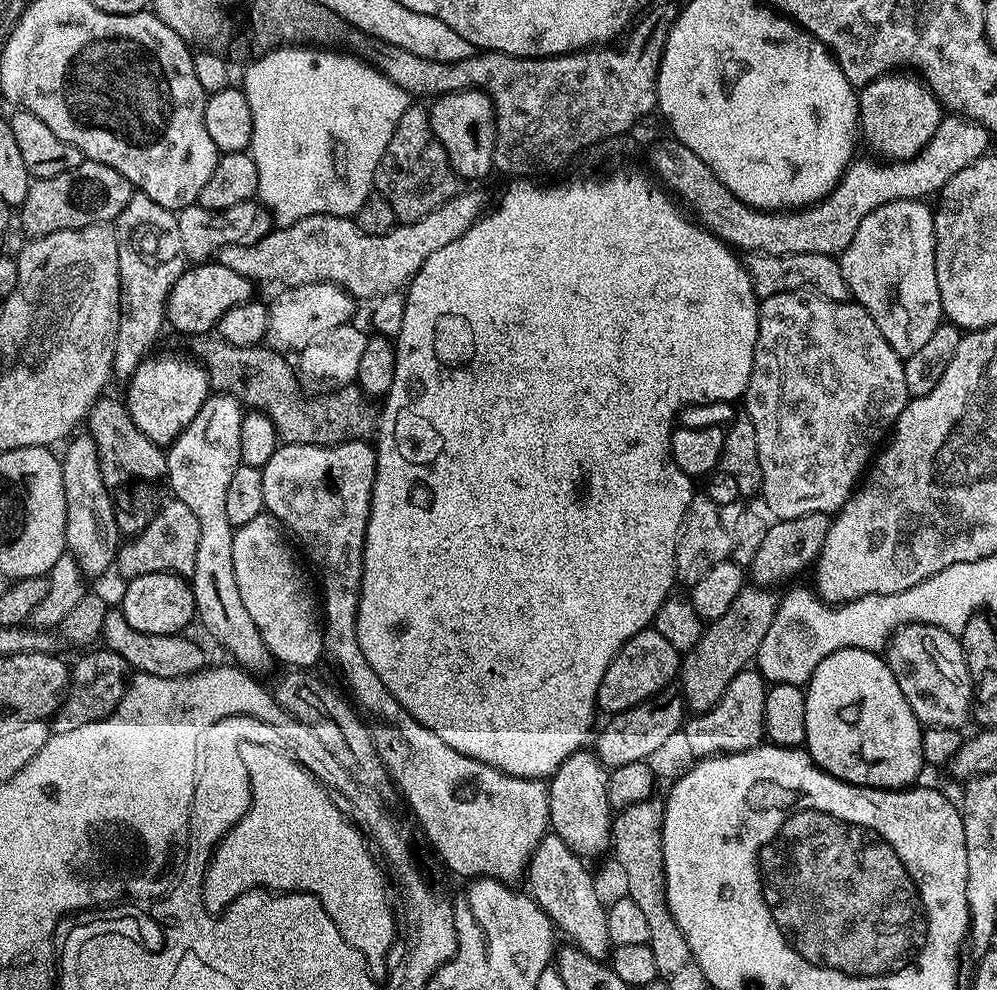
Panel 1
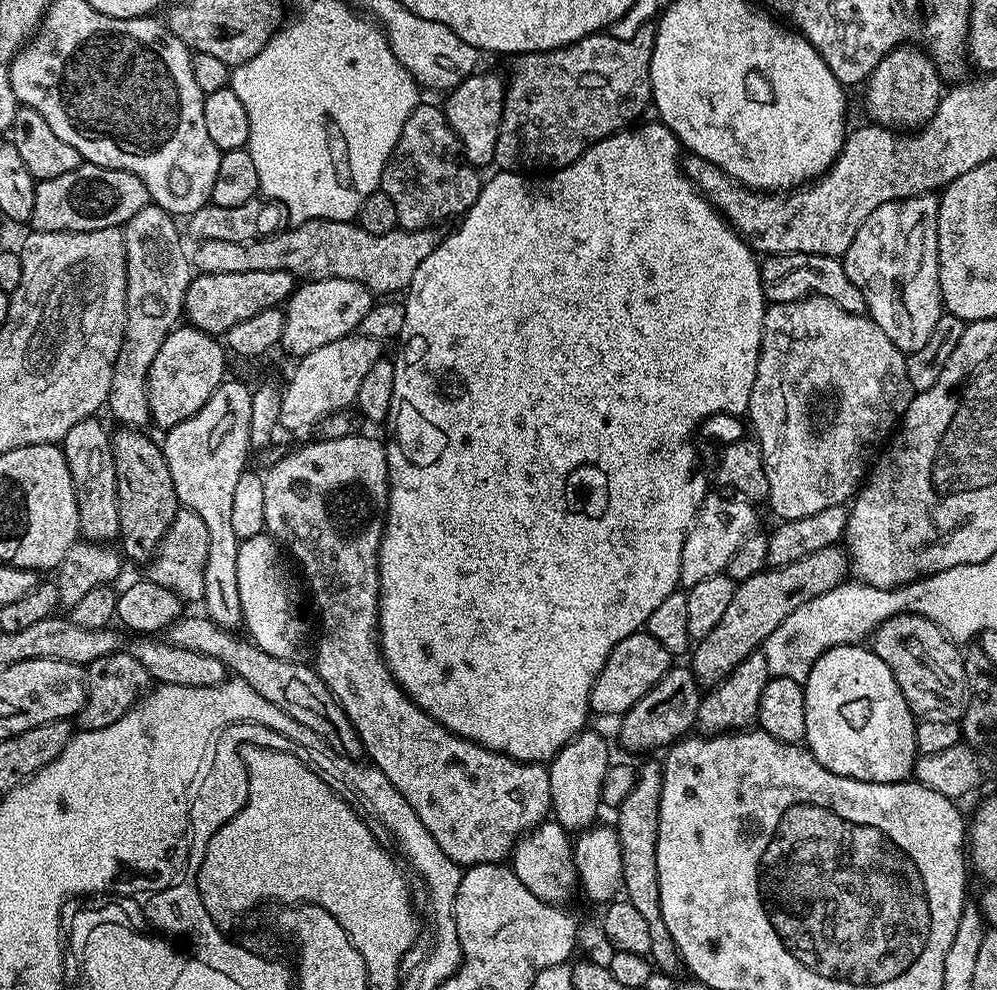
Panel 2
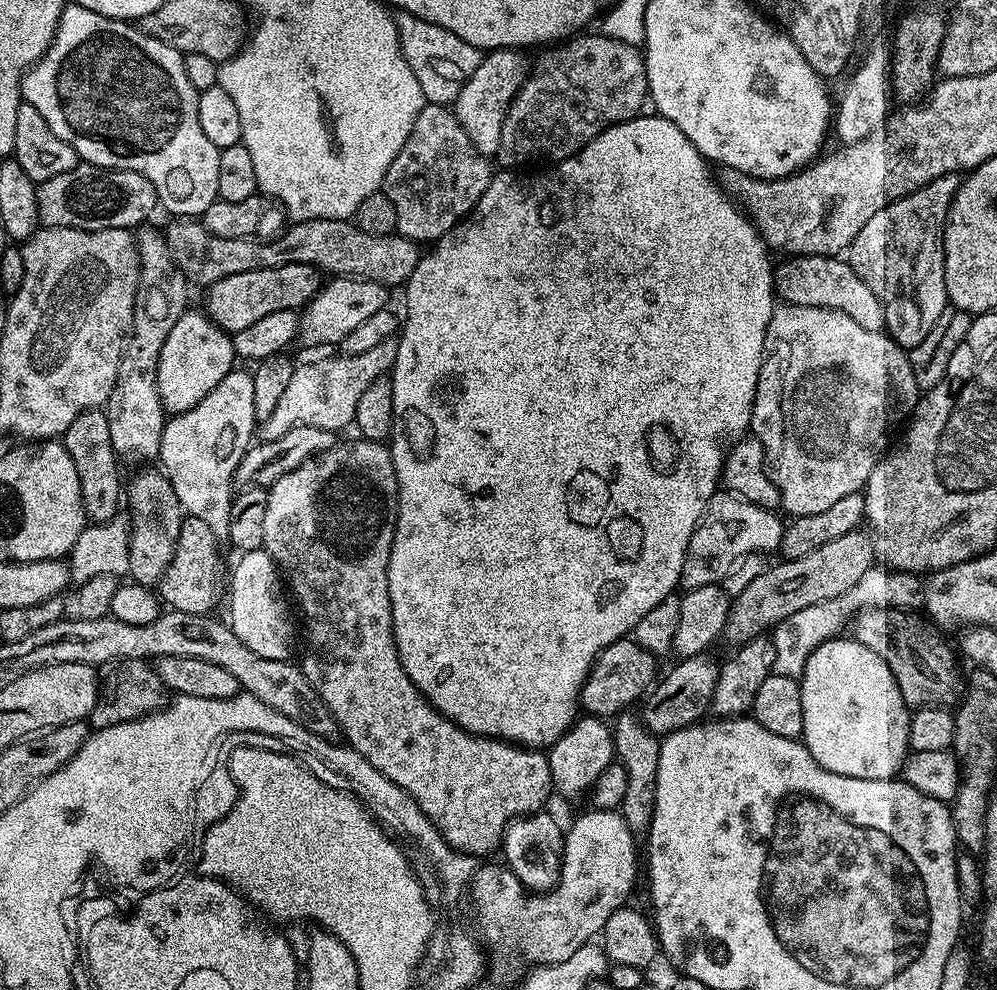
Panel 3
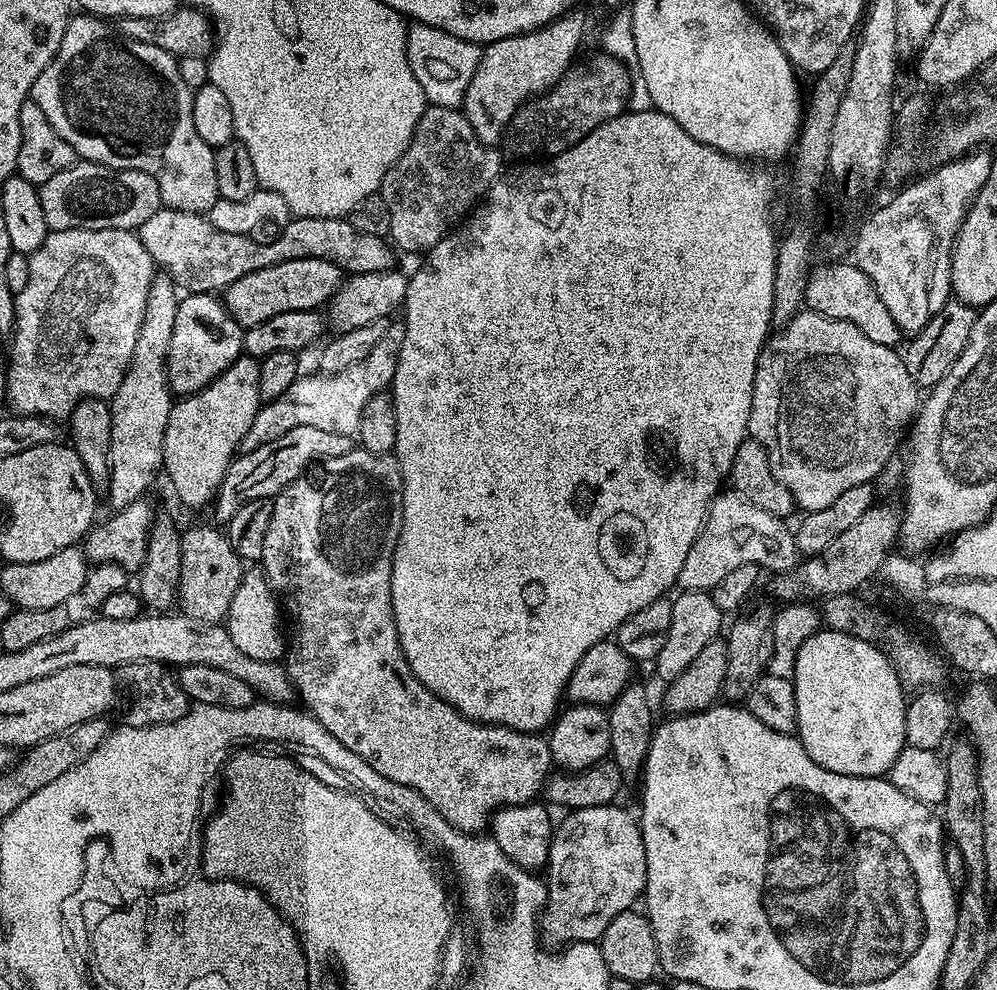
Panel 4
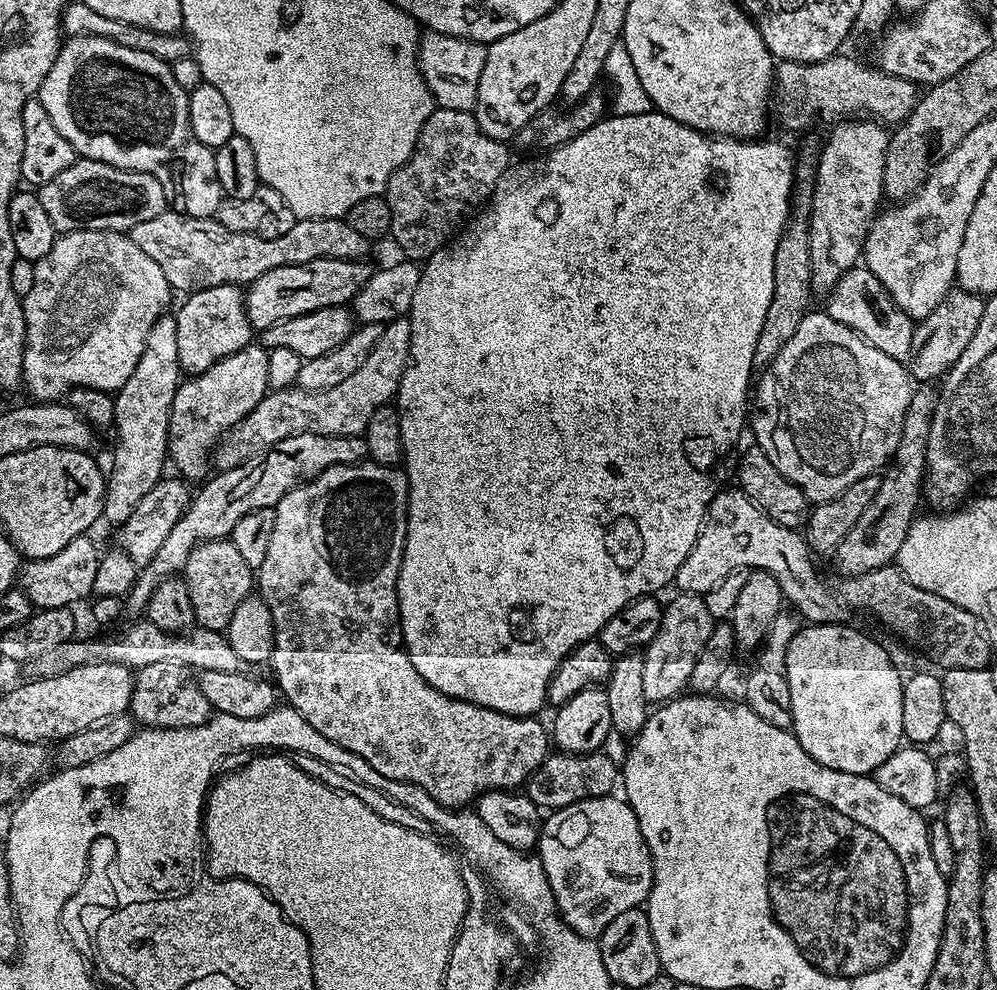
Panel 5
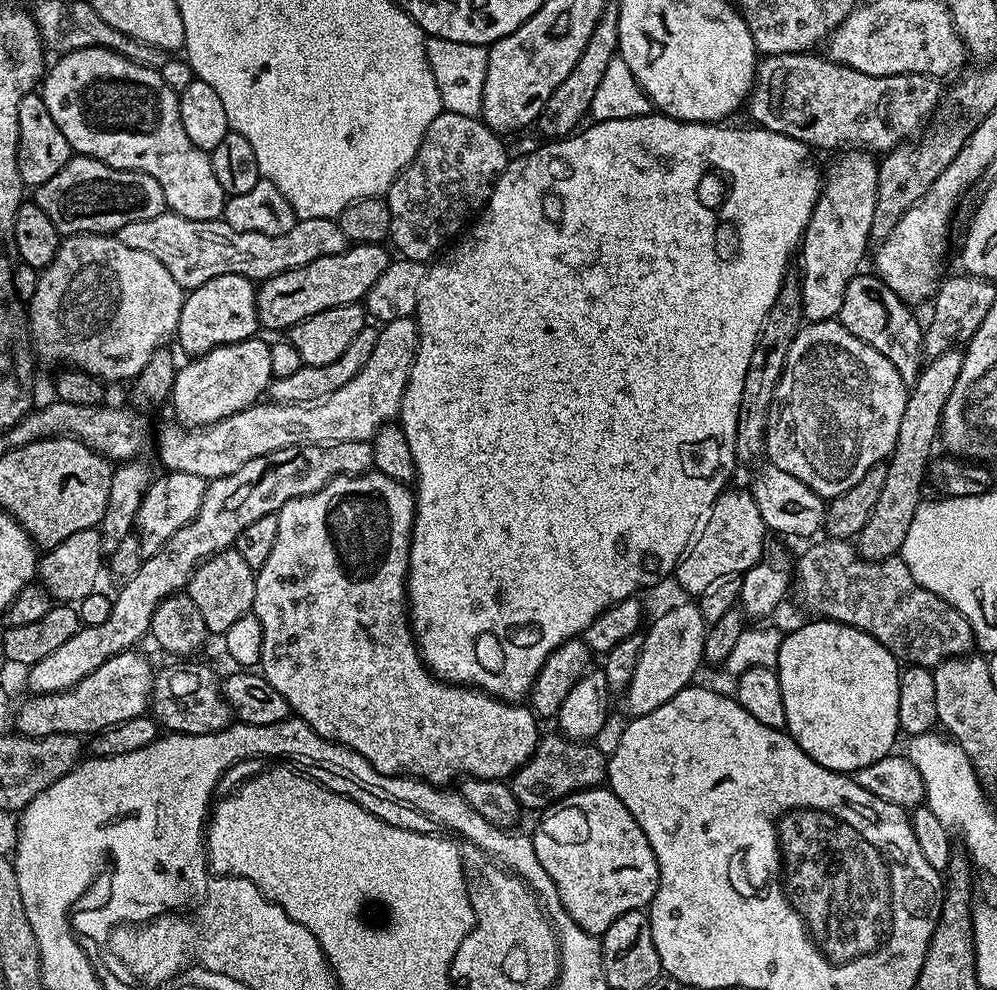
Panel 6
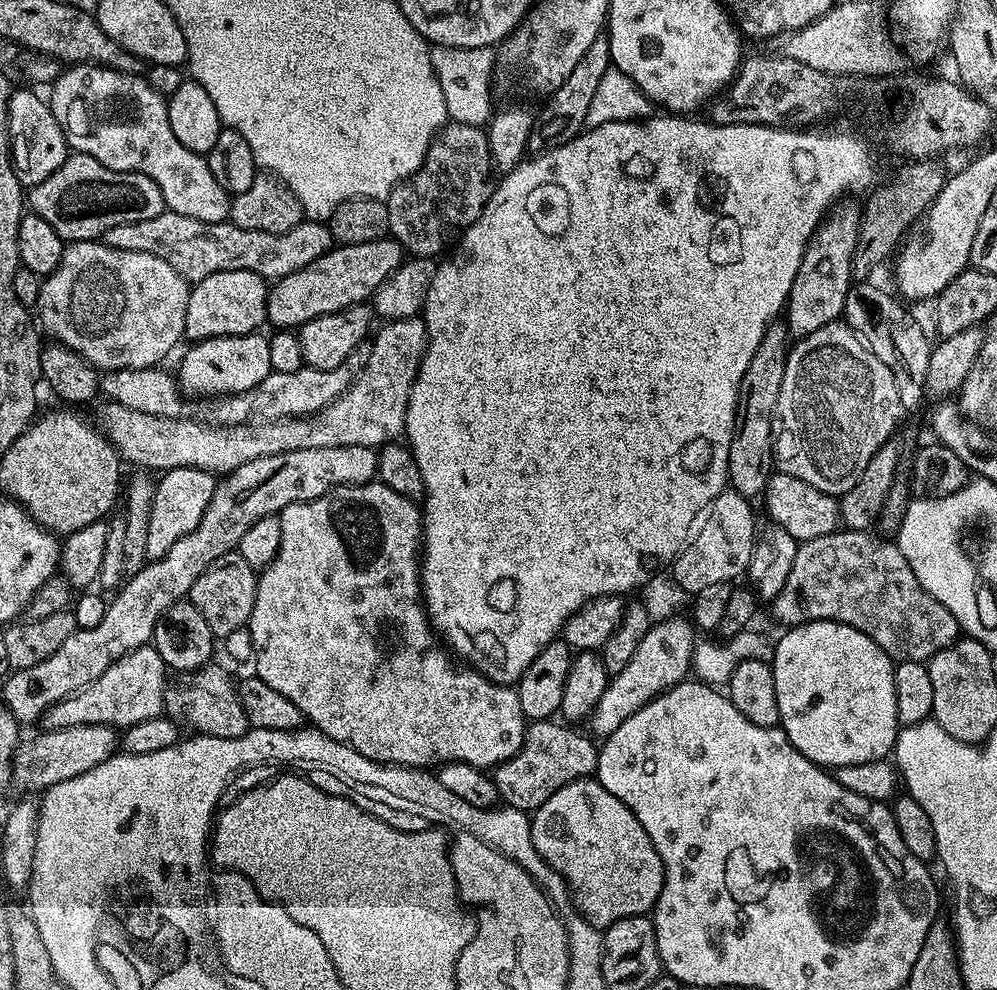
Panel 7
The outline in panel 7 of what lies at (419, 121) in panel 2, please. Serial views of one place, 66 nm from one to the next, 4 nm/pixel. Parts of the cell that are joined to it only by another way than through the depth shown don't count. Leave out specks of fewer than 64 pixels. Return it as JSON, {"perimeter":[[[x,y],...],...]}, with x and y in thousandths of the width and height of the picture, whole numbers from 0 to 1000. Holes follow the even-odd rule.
{"perimeter":[[[450,123],[442,129],[441,134],[437,136],[437,140],[429,149],[429,158],[423,164],[423,168],[414,178],[407,179],[402,186],[397,187],[387,199],[389,207],[389,233],[392,241],[398,242],[402,248],[405,249],[406,256],[413,261],[437,261],[437,258],[448,248],[452,247],[463,235],[471,229],[476,222],[483,216],[483,212],[487,208],[487,204],[493,198],[493,191],[495,189],[495,178],[493,182],[493,174],[495,175],[495,167],[493,165],[493,157],[491,156],[491,147],[489,146],[489,134],[484,128],[476,125],[459,125]]]}

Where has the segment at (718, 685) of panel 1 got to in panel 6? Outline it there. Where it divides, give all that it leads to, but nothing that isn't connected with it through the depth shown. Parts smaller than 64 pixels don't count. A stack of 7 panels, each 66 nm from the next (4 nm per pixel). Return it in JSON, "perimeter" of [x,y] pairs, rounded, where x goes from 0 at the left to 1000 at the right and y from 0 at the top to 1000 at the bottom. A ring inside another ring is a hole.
{"perimeter":[[[963,354],[936,360],[924,371],[919,387],[914,389],[905,427],[901,429],[901,446],[889,466],[889,491],[885,491],[885,503],[857,545],[857,553],[866,565],[888,566],[900,561],[909,547],[913,527],[917,527],[917,519],[925,507],[923,492],[928,492],[931,471],[937,461],[935,447],[940,447],[943,439],[943,419],[947,417],[953,394],[957,394],[957,386],[961,386],[961,378],[965,378],[966,365],[967,357]]]}

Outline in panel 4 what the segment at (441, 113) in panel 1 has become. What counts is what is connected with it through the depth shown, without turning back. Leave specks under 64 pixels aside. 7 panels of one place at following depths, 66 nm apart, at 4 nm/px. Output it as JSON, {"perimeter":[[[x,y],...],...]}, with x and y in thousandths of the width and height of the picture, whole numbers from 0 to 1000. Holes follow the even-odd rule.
{"perimeter":[[[575,10],[547,28],[484,45],[479,71],[475,71],[471,87],[467,87],[463,106],[465,117],[471,127],[475,127],[475,135],[479,135],[484,145],[501,146],[507,140],[518,111],[549,93],[565,79],[566,74],[575,68],[574,60],[585,36],[586,16],[582,10]]]}

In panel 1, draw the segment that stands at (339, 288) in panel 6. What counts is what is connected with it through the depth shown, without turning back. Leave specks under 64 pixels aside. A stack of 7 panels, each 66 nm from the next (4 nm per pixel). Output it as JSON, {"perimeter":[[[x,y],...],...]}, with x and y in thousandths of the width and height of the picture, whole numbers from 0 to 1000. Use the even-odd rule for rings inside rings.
{"perimeter":[[[201,265],[190,270],[175,285],[173,296],[169,299],[166,323],[181,335],[186,335],[189,341],[200,341],[212,336],[220,328],[223,317],[227,313],[235,313],[235,309],[250,306],[254,302],[254,284],[249,283],[231,269],[223,269],[219,265]]]}

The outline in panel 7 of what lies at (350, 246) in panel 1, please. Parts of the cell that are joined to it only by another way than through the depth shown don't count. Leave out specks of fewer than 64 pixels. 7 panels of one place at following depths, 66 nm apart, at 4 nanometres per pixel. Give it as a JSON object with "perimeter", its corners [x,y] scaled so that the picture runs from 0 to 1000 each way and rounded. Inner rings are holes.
{"perimeter":[[[168,212],[158,216],[158,220],[146,220],[146,224],[122,224],[122,228],[113,228],[112,231],[104,234],[102,242],[103,245],[114,248],[118,253],[138,253],[146,257],[154,257],[171,265],[171,269],[175,269],[175,273],[179,273],[179,277],[183,277],[190,285],[211,281],[211,277],[223,273],[251,273],[270,285],[276,285],[282,283],[287,277],[295,277],[295,273],[303,273],[311,269],[316,263],[323,261],[323,257],[327,257],[335,249],[333,233],[330,232],[328,225],[320,222],[306,220],[299,228],[295,228],[295,232],[287,232],[276,238],[270,234],[243,232],[232,224],[224,226],[199,224],[199,220],[187,220],[187,216]]]}

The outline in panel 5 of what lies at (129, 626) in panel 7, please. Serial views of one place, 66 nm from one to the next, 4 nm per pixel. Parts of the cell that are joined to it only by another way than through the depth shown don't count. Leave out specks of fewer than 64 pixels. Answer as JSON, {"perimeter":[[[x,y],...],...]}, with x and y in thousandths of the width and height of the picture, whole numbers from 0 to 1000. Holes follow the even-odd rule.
{"perimeter":[[[295,438],[291,442],[283,442],[275,451],[271,451],[265,457],[261,457],[255,463],[251,463],[243,471],[232,473],[226,477],[218,476],[212,483],[206,484],[200,490],[201,498],[192,502],[189,514],[175,527],[175,535],[166,539],[166,547],[158,552],[158,560],[150,564],[150,568],[145,574],[139,575],[136,579],[134,592],[128,597],[126,603],[126,614],[132,618],[143,619],[150,608],[150,600],[154,597],[161,586],[184,579],[187,572],[187,564],[191,564],[191,556],[195,556],[201,549],[206,549],[209,545],[223,545],[232,542],[235,531],[246,519],[251,519],[251,515],[260,513],[276,513],[277,509],[290,495],[300,493],[302,489],[313,485],[323,475],[327,475],[336,469],[359,469],[369,461],[369,452],[364,439],[359,440],[324,440],[323,438]]]}

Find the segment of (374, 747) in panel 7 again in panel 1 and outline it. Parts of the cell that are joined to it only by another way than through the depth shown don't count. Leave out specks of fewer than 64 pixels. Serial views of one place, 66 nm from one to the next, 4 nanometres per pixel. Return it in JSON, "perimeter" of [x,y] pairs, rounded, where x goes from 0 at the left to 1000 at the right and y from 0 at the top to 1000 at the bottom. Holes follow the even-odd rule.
{"perimeter":[[[369,444],[335,451],[282,447],[261,478],[268,520],[301,544],[306,560],[321,581],[328,666],[333,666],[334,673],[341,678],[352,710],[362,720],[370,719],[375,726],[394,735],[389,743],[393,756],[381,756],[388,787],[401,795],[426,846],[455,884],[490,885],[505,893],[517,894],[518,888],[529,882],[540,851],[552,840],[551,789],[513,784],[447,754],[435,737],[427,737],[383,693],[383,685],[371,677],[371,669],[367,669],[367,661],[363,661],[363,653],[359,651],[357,629],[365,544],[377,482],[376,452]]]}

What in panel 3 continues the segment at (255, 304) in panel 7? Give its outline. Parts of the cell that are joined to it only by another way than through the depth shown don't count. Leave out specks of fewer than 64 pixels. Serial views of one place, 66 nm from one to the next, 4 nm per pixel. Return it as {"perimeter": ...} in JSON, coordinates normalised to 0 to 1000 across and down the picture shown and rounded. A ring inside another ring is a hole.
{"perimeter":[[[187,313],[175,325],[175,333],[166,340],[162,358],[158,358],[158,402],[165,417],[178,420],[203,406],[227,378],[231,378],[239,361],[233,348],[233,339],[223,334],[211,322],[208,314]]]}

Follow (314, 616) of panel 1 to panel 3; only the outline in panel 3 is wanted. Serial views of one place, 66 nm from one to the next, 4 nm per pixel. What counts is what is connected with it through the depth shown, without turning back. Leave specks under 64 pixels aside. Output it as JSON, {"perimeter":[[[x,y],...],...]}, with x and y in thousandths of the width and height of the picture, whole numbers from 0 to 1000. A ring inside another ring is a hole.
{"perimeter":[[[264,553],[250,558],[240,559],[237,571],[233,574],[233,583],[227,586],[227,602],[229,598],[229,622],[227,629],[239,640],[245,652],[251,653],[255,661],[263,661],[263,665],[276,667],[290,666],[294,661],[293,649],[299,642],[299,634],[293,631],[289,623],[287,594],[283,589],[283,579],[273,566],[273,561]]]}

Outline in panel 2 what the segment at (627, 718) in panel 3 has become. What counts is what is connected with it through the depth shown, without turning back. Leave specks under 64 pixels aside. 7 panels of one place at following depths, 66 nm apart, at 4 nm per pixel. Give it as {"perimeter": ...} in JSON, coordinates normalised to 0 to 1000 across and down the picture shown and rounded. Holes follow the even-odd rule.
{"perimeter":[[[650,768],[641,773],[636,790],[636,798],[628,802],[628,810],[616,817],[616,835],[624,855],[624,894],[625,904],[637,918],[648,927],[652,941],[652,969],[659,979],[666,982],[683,981],[682,961],[676,956],[676,947],[672,947],[672,939],[668,939],[668,931],[664,931],[664,915],[660,903],[660,818],[664,810],[664,790],[666,782],[661,771]]]}

